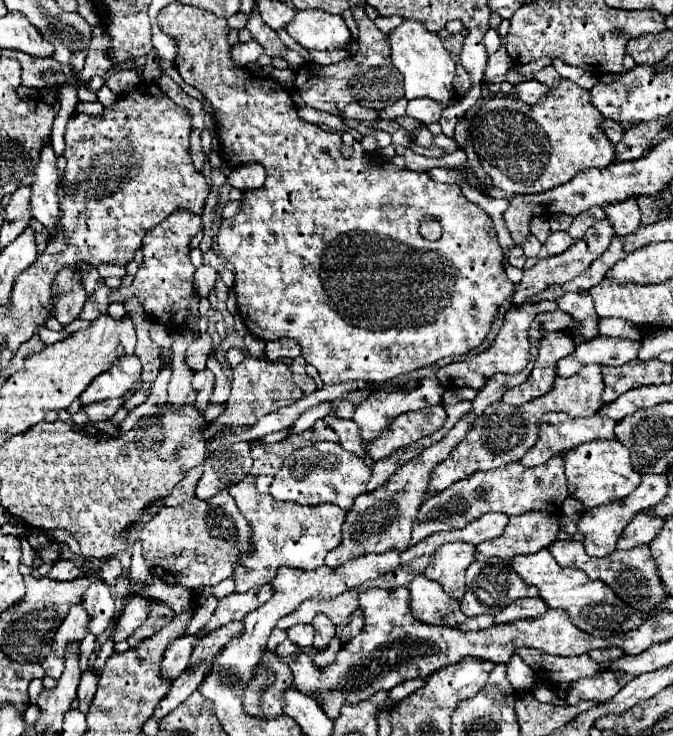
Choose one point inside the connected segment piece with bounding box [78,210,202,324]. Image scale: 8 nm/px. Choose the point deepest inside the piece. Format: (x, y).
(163, 284)

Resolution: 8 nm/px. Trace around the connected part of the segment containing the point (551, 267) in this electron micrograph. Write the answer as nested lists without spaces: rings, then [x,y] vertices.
[[[600,220],[600,222],[594,222],[594,224],[586,230],[584,238],[576,240],[564,254],[556,254],[556,256],[552,256],[552,258],[542,258],[542,260],[538,260],[532,268],[524,270],[524,276],[522,276],[520,284],[516,286],[516,292],[514,292],[514,298],[512,298],[512,306],[524,304],[530,296],[534,296],[534,294],[546,290],[546,288],[552,286],[552,284],[564,284],[564,282],[572,280],[576,274],[582,274],[582,272],[590,266],[590,262],[594,262],[594,260],[610,246],[612,236],[614,236],[612,226],[610,226],[606,220]]]

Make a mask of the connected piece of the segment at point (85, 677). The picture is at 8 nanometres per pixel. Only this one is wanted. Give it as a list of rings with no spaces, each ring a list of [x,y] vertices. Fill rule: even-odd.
[[[88,668],[84,674],[82,674],[82,680],[80,680],[80,686],[78,686],[78,710],[82,710],[84,714],[88,712],[88,706],[94,698],[94,692],[96,692],[96,682],[98,682],[98,672]]]

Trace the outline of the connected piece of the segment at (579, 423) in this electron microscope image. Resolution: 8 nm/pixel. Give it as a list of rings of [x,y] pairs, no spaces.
[[[550,412],[540,422],[540,438],[538,438],[538,442],[528,450],[528,454],[524,454],[524,458],[520,462],[526,468],[532,468],[532,466],[540,466],[540,464],[548,462],[554,454],[560,454],[562,450],[572,450],[572,448],[576,448],[576,446],[580,446],[584,442],[592,442],[592,440],[600,440],[600,438],[614,440],[616,438],[614,424],[616,424],[614,420],[600,418],[598,414],[594,414],[590,418],[568,418],[566,414]]]

